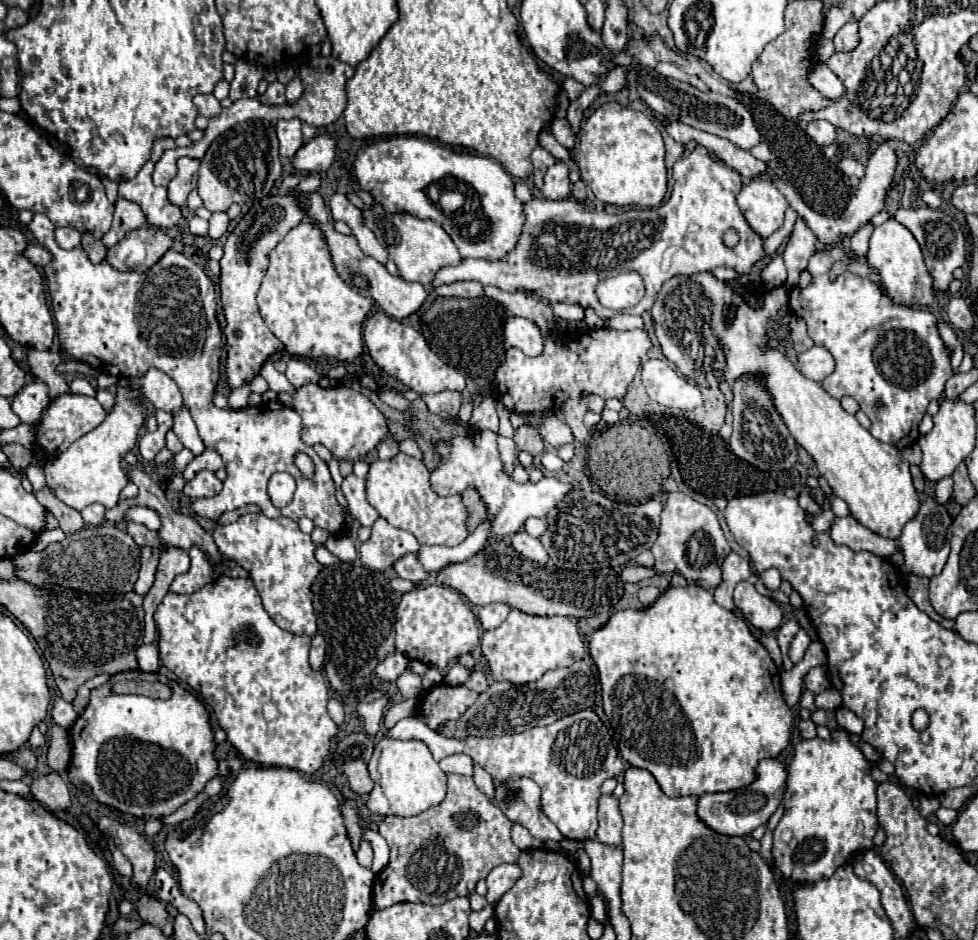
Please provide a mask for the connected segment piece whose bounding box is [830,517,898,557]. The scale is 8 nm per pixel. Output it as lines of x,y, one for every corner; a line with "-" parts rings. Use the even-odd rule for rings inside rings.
852,517
834,519
834,523
830,527
830,537
836,545
846,545
852,551
870,551
878,557
888,557
898,551
896,543
892,539
872,533
870,529
856,523
856,519
852,519

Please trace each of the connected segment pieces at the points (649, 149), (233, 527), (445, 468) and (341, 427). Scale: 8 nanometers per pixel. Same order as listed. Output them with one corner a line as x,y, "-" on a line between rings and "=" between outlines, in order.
604,103
580,127
576,165
582,181
602,203
652,209
658,207
666,195
664,139
644,113
622,107
620,103
=
262,513
242,515
236,523
218,525
212,531
218,551
228,561
236,561
250,573
260,593
262,605
270,619
292,633
316,635
316,615
312,607
312,583
320,575
322,565
316,561
316,543
304,533
296,521
278,517
270,519
=
476,429
464,437
456,435
448,441
434,443
440,461
436,469
430,473
430,485
436,495
462,495
466,489
476,489
480,493
482,503
486,505
486,519
490,519
490,537
502,539
506,535
514,535
528,517
546,517
546,513
556,507
562,497
570,491
570,485
544,477
538,483
516,483
506,475
504,463
500,459
500,451
496,445
496,433
490,429
=
308,383
298,389
294,397
280,393
278,401
282,403
294,403
292,407
300,413
302,417
302,441
306,445
324,445
330,449
330,453
336,459
346,459
346,461
358,461
370,455
380,441
384,441
390,431
388,431
388,421
386,417
378,411
378,407
362,393
338,385
338,387
320,387
316,383

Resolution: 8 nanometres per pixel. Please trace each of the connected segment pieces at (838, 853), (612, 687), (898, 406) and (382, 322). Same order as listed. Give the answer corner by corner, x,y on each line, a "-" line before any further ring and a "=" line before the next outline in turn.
842,727
832,731
830,741
802,739
794,747
794,759
788,767
788,781
784,791
784,815
774,829
772,855
782,875
796,883
810,883
830,877
840,865
844,865
854,853
874,847
872,839
878,829
876,821
876,787
878,783
870,775
870,763
864,753
852,743
850,733
=
688,585
688,587
668,587
658,601
644,609
644,611
618,611
610,617
610,621
594,631
590,637
590,655
598,667
598,677
602,685
602,699
604,699
604,713
610,719
610,727
614,729
614,737
618,737
618,751
620,755
632,765
646,769
654,775
660,789
668,797
680,797
680,795
704,795
704,793
718,793
718,791
734,791
748,787
752,781
756,781
756,767
760,759
774,759
778,757
790,743
790,729
792,729
792,713
782,697
780,689
780,669
770,659
768,651
754,639
748,625
734,615
732,611
722,609
710,591
=
826,247
812,255
808,271
814,277
814,283
806,289
794,287
790,291
790,309
796,317
802,317
808,323
808,333
814,343
826,347
836,359
836,369
830,377
822,381
822,387
830,395
836,395
836,399
844,395
854,397
860,409
872,421
872,435
882,443
890,443
898,449
904,449
906,445
916,443
920,435
918,423
926,413
928,403
942,397
944,393
944,383
952,375
950,349
938,333
938,319
928,309
892,305
892,301
884,297
872,281
862,279
854,273
844,273
832,283
828,279
828,271
834,261
850,261
850,257
842,247
=
374,313
368,319
368,325
364,327
364,341
366,341
366,347
370,349
374,363
388,375
392,375
398,381
402,381
404,385
408,385
418,395
440,393
444,389
464,391
464,387
466,387
464,375
460,371
456,371
454,367
442,363
438,359
438,355
428,347
424,337
418,331
414,331
412,327
400,323
398,319
392,319
384,313

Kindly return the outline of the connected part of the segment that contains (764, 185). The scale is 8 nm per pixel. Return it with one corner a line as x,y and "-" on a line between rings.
768,175
752,177
736,195
736,203
760,237
770,237
782,227
784,211
788,207
786,197

